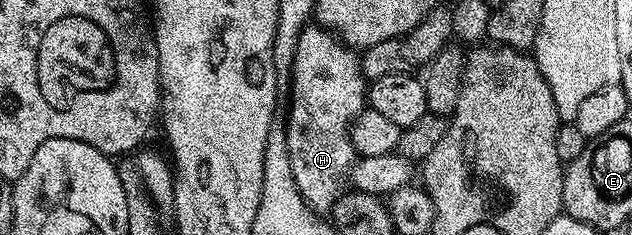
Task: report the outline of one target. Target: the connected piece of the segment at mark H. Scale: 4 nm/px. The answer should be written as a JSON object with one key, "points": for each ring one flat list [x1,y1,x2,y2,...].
{"points":[[308,24,303,29,301,36,297,40,297,52,293,56,293,64,291,65,291,92,289,101,291,107,287,110,285,121,287,123,287,143,289,144,289,161,293,163,293,180,297,180,297,188,301,192,301,196,307,202,307,205,315,211,316,214,326,215,335,206,335,201,338,200,345,193,349,186,349,175,351,167,357,161,355,152,355,143,353,141,353,123,358,119,359,115,363,113,365,107,368,105,367,91,369,89,368,79,363,77,363,68,361,65,361,58,352,47,348,46,346,42,339,39,337,34,331,33,318,24]]}

